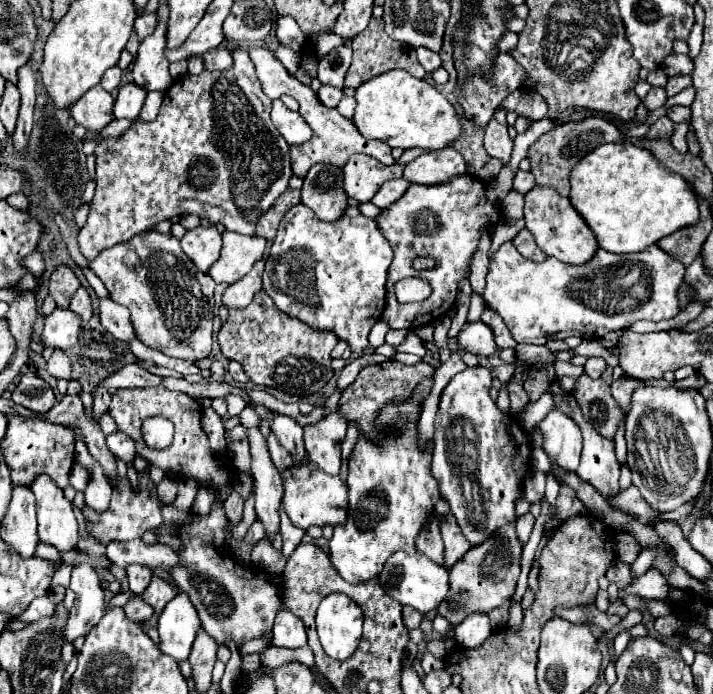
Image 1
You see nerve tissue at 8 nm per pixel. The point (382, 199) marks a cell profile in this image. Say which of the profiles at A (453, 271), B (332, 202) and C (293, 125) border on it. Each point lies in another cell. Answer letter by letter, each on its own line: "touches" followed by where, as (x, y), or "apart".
A: touches (397, 198)
B: apart
C: apart

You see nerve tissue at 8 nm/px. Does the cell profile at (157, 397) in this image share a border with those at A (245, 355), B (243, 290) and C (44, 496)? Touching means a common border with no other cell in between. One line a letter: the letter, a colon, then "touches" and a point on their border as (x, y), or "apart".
A: apart
B: apart
C: apart

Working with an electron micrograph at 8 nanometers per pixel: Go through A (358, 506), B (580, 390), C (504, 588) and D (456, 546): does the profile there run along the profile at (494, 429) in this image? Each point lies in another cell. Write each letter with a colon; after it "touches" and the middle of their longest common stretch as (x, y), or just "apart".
A: touches (431, 469)
B: apart
C: touches (500, 527)
D: touches (461, 530)

